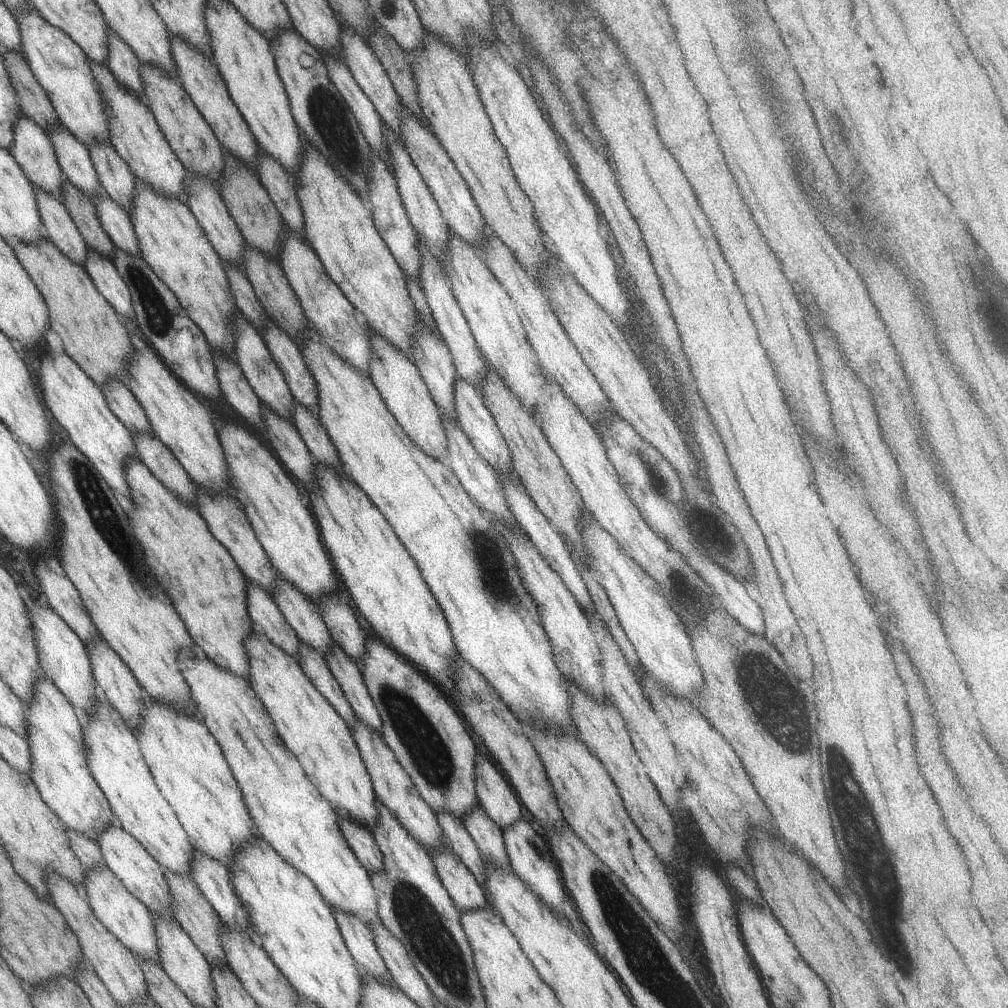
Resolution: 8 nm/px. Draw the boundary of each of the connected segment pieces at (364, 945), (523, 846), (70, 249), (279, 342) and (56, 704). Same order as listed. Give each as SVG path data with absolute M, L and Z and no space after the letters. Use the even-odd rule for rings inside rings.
M333 912L342 939L360 972L370 978L380 979L380 982L389 982L391 975L375 946L371 928L348 912Z
M524 817L520 818L518 822L514 822L512 826L508 826L506 830L503 830L503 838L512 872L532 890L532 894L536 894L536 898L540 898L544 904L547 904L554 914L558 914L560 918L566 918L566 920L576 923L570 910L567 910L566 913L564 909L563 903L565 900L568 900L565 898L566 896L568 898L569 893L562 879L563 873L559 870L560 864L554 858L552 846L550 846L547 838L540 836L532 828L531 824L526 822Z
M34 187L46 238L78 266L84 266L88 246L59 198Z
M272 323L264 326L261 338L282 372L292 397L318 417L316 382L308 370L308 364L304 362L300 347L282 328Z
M42 674L32 688L32 702L26 706L26 738L32 756L29 778L46 806L56 814L67 830L97 841L100 832L115 823L115 819L112 808L88 768L88 754L84 746L84 730L79 712Z

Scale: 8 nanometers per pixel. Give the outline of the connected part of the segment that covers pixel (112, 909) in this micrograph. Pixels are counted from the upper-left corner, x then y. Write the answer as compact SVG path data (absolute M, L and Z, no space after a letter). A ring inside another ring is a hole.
M107 867L86 871L83 893L87 896L94 916L124 948L130 950L140 961L146 960L146 962L161 964L153 915L144 904L124 888L122 882Z

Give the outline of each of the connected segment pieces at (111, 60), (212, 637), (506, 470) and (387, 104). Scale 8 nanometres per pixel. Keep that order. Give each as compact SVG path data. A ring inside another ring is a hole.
M108 29L108 60L106 66L116 82L132 92L138 100L144 102L144 106L148 104L146 96L144 96L144 84L142 84L142 74L140 74L141 63L136 54L133 54L128 44L124 44L112 30Z
M132 458L126 462L124 478L126 478L126 482L130 486L130 494L132 494L130 500L125 502L132 534L136 536L138 544L142 546L144 562L150 566L158 584L162 586L162 590L172 600L172 606L184 622L184 626L194 640L199 653L212 660L214 664L218 664L220 668L230 670L236 676L248 681L250 678L250 660L248 660L248 654L244 650L244 640L255 629L250 616L248 616L247 580L238 570L238 566L236 566L236 562L228 550L210 533L197 508L186 504L176 494L172 494L139 459Z
M457 378L456 386L454 386L454 404L456 404L456 413L458 414L457 424L478 452L478 456L492 466L492 469L499 474L504 483L520 485L520 476L516 474L516 470L513 470L514 464L510 460L510 450L506 445L506 440L502 437L492 412L486 408L483 395L479 390L474 388L472 384L468 384L465 379Z
M343 26L340 36L342 36L340 44L342 44L342 50L344 50L342 54L344 54L344 60L346 60L346 66L352 72L354 81L360 86L360 89L366 94L366 97L372 104L374 104L375 110L378 112L380 118L382 118L385 128L390 130L396 138L401 139L402 130L400 130L400 124L402 124L402 117L405 110L380 60L375 56L368 41L360 38L352 28Z

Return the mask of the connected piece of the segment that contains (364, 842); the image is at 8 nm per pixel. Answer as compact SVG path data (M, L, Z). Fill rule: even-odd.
M340 819L339 824L342 836L346 838L352 853L364 866L364 869L370 874L380 872L384 868L384 856L371 832L368 832L364 826L350 822L350 820Z

